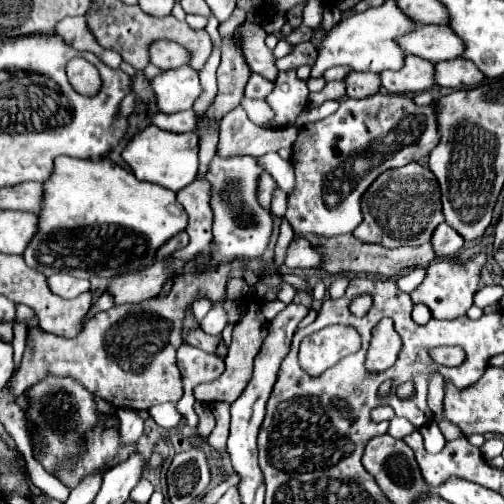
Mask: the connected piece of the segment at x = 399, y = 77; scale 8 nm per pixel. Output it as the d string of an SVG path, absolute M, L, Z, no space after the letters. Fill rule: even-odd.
M406 56L406 66L398 72L386 70L380 74L382 86L396 94L418 94L434 86L434 64L420 56Z

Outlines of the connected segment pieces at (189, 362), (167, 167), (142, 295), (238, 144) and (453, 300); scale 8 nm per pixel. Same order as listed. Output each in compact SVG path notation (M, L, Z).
M182 344L178 350L178 366L184 382L184 396L178 402L178 410L184 414L188 428L196 428L198 416L192 412L192 390L200 382L210 382L218 378L224 370L224 362L218 354L206 354L194 346Z
M148 126L130 140L126 150L122 152L122 158L128 162L138 180L162 184L164 188L178 192L198 176L198 136L194 132L174 134L156 126Z
M156 260L146 270L114 278L112 284L108 286L108 292L114 294L116 304L126 304L126 302L138 304L142 300L158 296L162 286L170 278L174 280L176 276L180 276L188 264L190 262L184 262L184 260L172 260L172 262Z
M242 106L230 110L220 122L220 142L216 152L220 156L264 156L280 148L292 148L298 136L296 126L278 130L258 128L248 120Z
M476 254L464 264L452 264L450 260L438 260L432 262L430 268L426 268L426 278L424 282L410 294L412 302L426 304L432 310L434 318L458 318L466 314L466 310L472 306L472 298L478 290L478 280L480 280L480 268L487 262L486 254Z

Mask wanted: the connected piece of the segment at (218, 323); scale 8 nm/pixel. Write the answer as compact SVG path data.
M214 304L206 314L206 318L202 320L202 330L208 334L222 334L226 324L228 324L226 310L222 308L222 304Z

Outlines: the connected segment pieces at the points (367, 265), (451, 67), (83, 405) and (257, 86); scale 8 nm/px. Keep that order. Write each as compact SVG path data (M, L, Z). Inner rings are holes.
M344 234L338 238L320 238L320 236L306 236L312 244L322 244L324 254L326 254L326 266L322 266L324 270L332 272L332 274L342 274L342 272L356 272L356 274L376 274L376 276L384 276L384 278L396 278L404 272L408 272L410 268L418 268L418 266L428 266L432 260L436 260L436 252L432 250L432 244L422 244L418 248L410 248L410 246L402 246L402 248L384 248L378 244L366 244L352 236L352 234Z
M456 58L436 64L436 84L448 88L468 88L484 80L484 74L472 60Z
M46 376L38 384L26 388L24 396L28 398L28 418L32 422L34 434L42 438L42 442L32 442L34 458L46 468L46 472L54 474L62 460L70 460L72 464L78 462L78 456L86 450L86 432L102 422L104 428L116 428L118 416L116 414L100 414L94 402L94 394L86 392L78 380L70 380L70 376Z
M252 74L250 80L248 80L248 86L246 86L246 96L248 98L266 98L270 92L274 90L274 84L258 74Z

